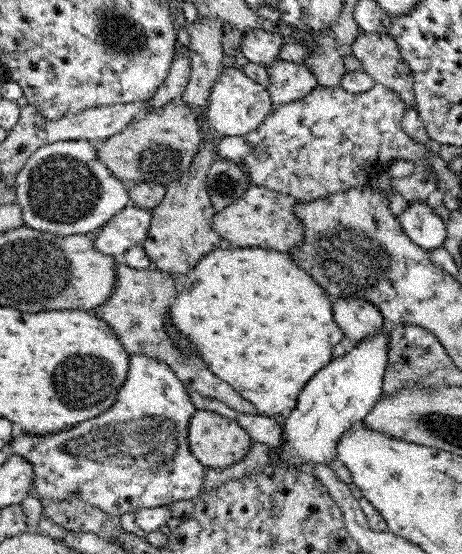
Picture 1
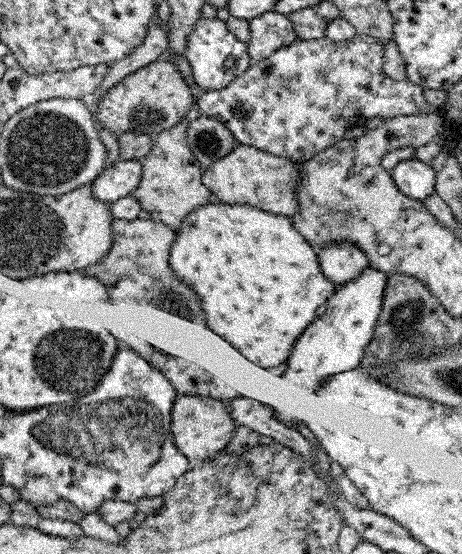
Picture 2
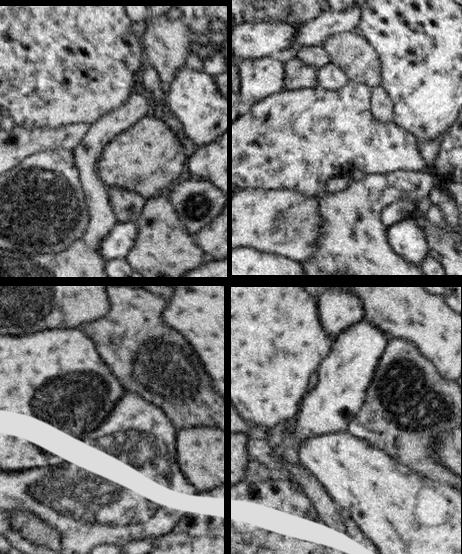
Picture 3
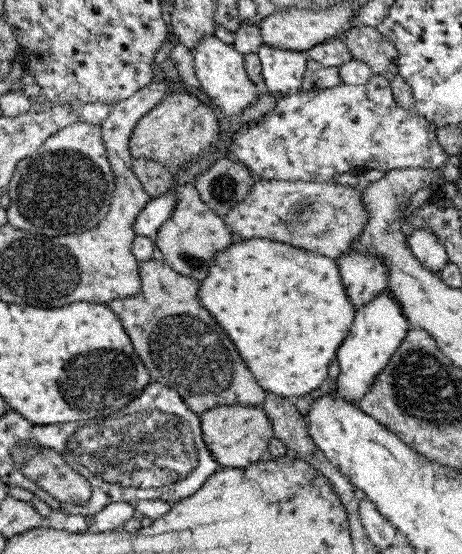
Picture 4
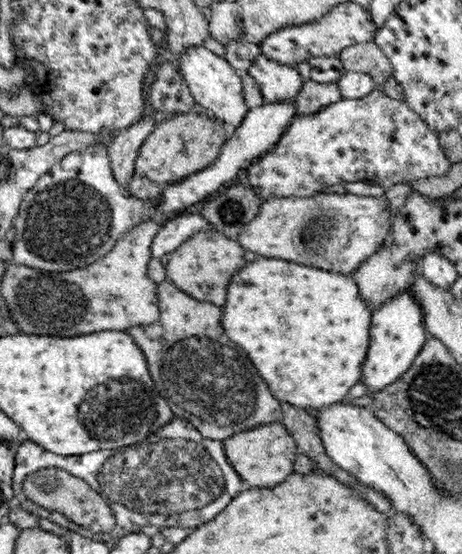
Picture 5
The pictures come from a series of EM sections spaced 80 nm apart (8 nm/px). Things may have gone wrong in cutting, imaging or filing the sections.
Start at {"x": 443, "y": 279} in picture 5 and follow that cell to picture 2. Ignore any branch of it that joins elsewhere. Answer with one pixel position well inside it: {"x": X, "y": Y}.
{"x": 416, "y": 178}

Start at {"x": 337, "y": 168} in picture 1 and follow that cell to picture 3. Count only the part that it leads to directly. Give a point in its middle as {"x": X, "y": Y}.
{"x": 297, "y": 138}

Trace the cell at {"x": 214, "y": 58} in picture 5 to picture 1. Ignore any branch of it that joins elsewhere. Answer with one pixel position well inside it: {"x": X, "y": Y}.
{"x": 236, "y": 106}

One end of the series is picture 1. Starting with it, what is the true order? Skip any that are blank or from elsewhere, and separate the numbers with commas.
1, 2, 3, 4, 5

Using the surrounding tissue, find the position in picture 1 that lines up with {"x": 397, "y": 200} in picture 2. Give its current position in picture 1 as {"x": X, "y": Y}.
{"x": 409, "y": 253}

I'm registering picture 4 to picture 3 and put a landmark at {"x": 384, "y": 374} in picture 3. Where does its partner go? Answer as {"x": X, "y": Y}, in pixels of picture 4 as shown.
{"x": 401, "y": 361}

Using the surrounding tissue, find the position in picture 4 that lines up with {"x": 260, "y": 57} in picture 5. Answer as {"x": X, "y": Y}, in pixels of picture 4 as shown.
{"x": 262, "y": 36}

